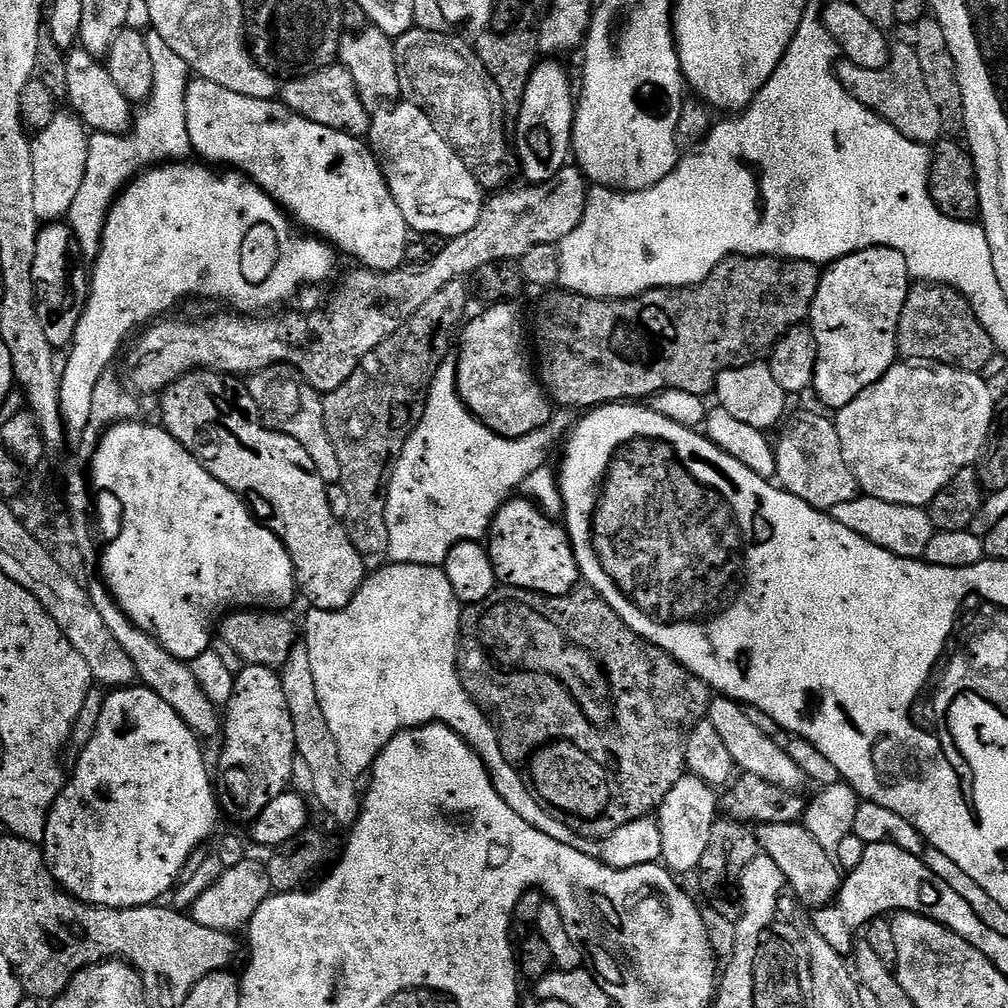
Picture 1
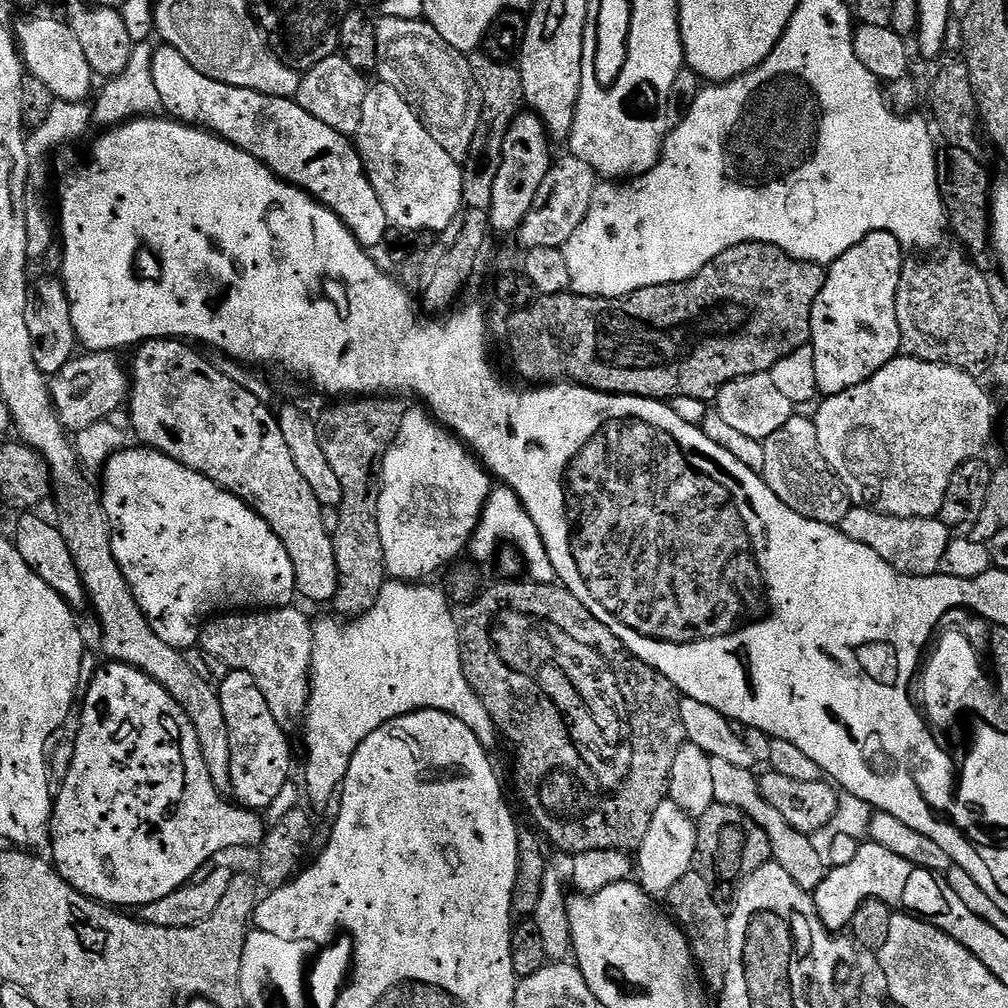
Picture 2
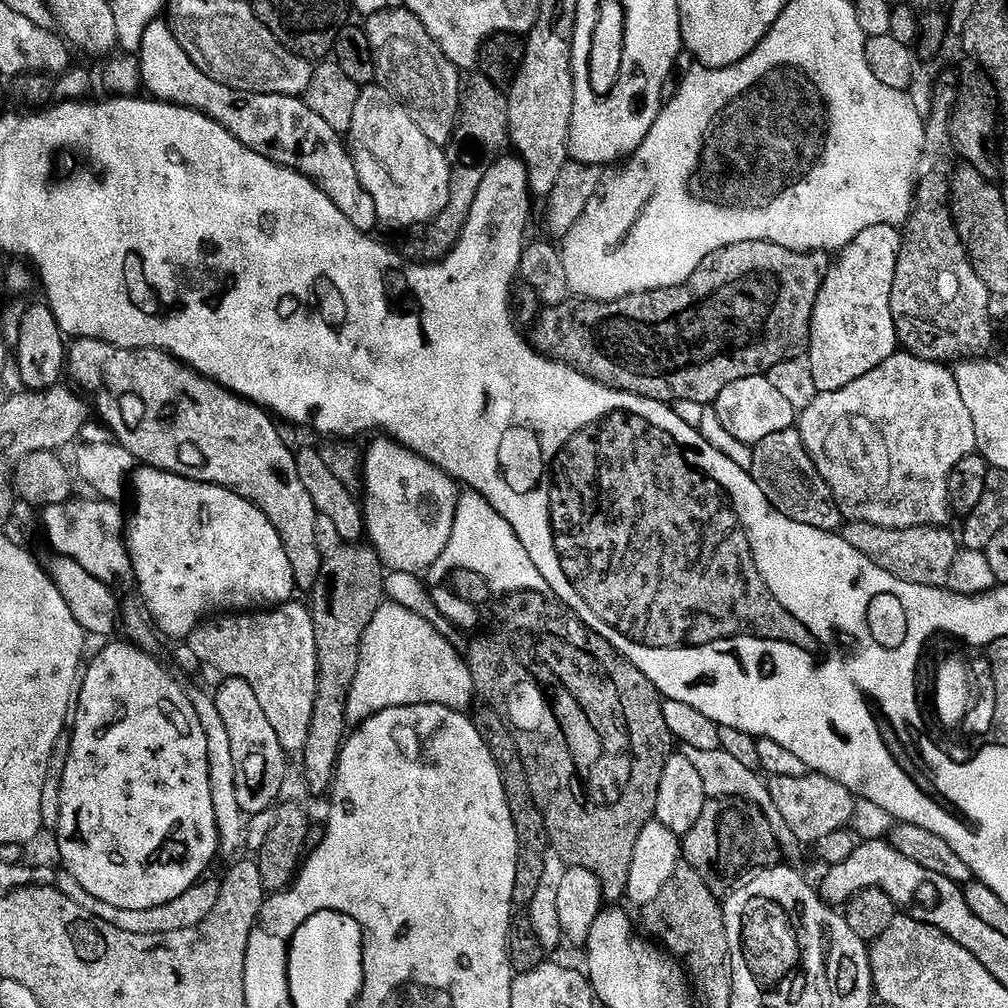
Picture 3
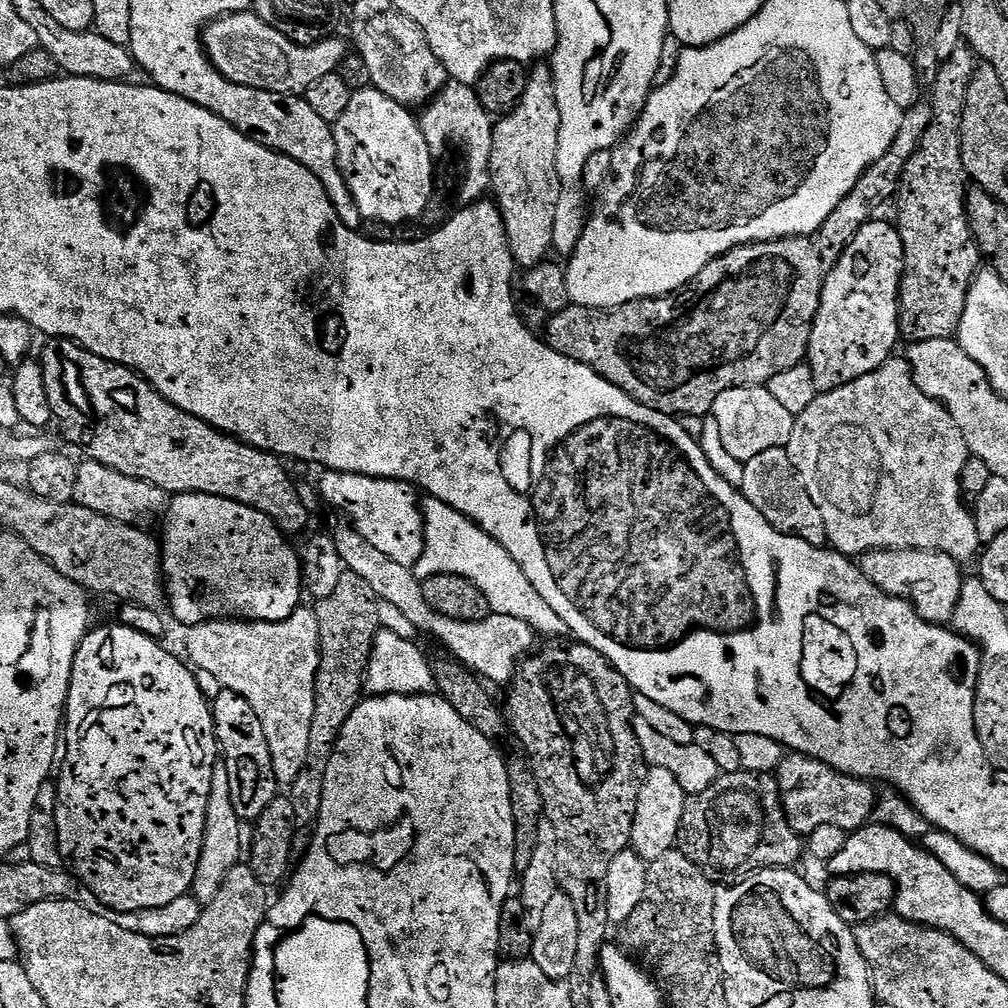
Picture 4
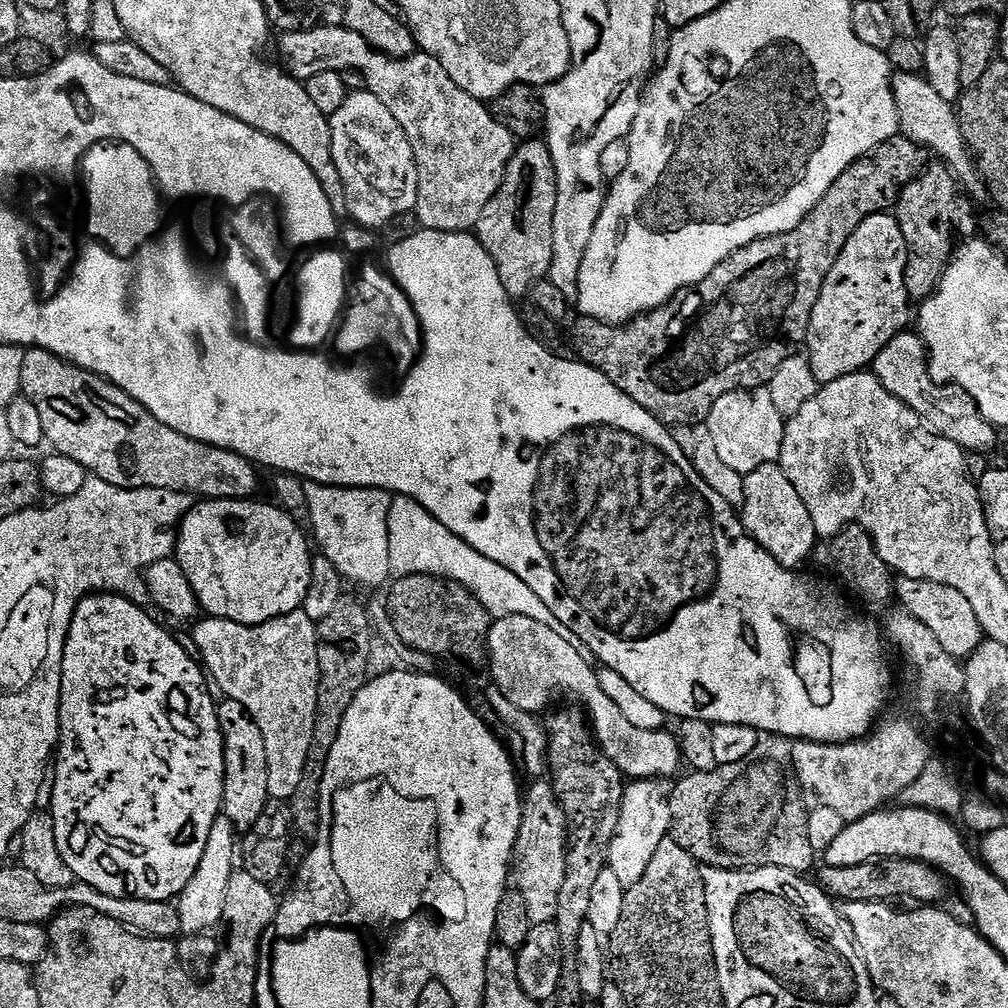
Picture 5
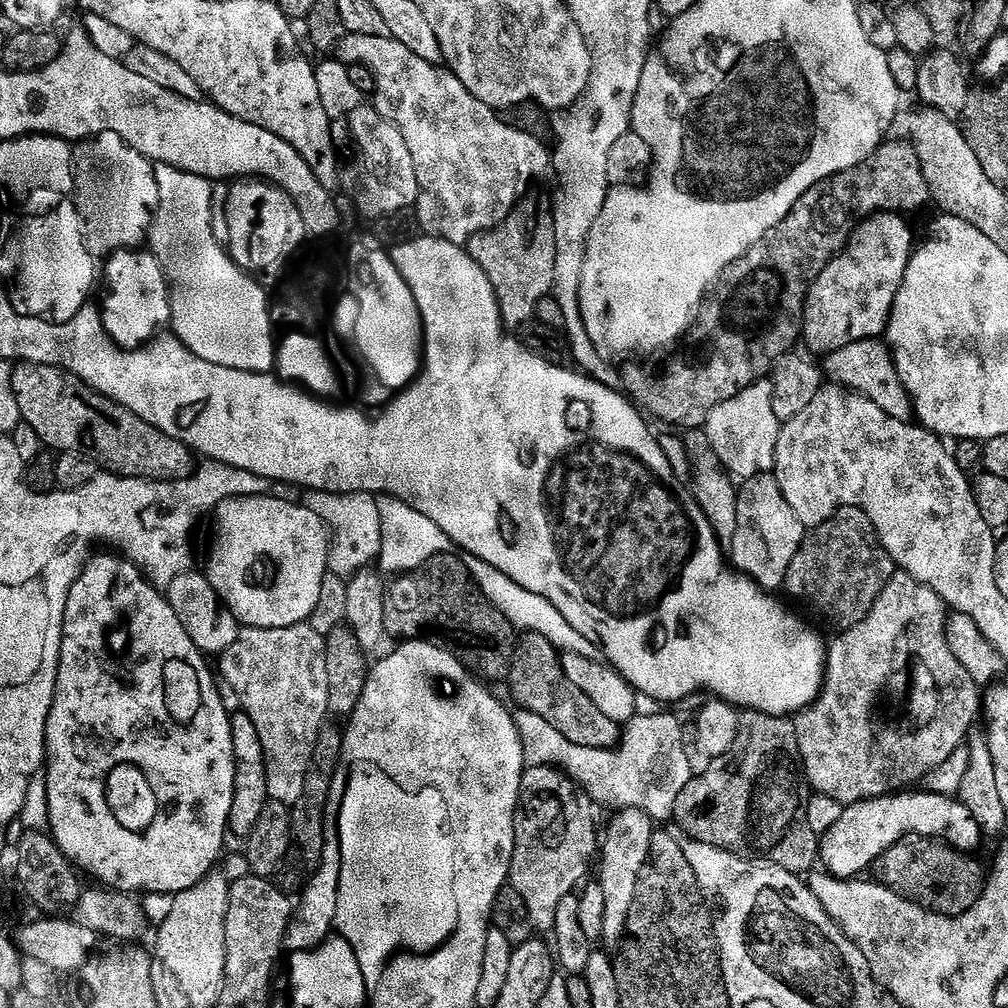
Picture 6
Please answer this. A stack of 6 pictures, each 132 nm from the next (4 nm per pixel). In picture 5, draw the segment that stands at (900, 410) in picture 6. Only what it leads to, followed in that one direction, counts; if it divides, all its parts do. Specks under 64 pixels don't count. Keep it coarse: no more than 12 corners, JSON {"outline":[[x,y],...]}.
{"outline":[[899,332],[870,371],[933,432],[965,450],[998,429],[970,394],[937,384],[924,341]]}

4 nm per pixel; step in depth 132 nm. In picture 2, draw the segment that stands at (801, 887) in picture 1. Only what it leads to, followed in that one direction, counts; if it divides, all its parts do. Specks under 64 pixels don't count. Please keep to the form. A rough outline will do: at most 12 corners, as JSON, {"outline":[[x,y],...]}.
{"outline":[[712,760],[716,803],[770,840],[772,860],[804,892],[825,878],[811,835],[762,798],[753,769]]}

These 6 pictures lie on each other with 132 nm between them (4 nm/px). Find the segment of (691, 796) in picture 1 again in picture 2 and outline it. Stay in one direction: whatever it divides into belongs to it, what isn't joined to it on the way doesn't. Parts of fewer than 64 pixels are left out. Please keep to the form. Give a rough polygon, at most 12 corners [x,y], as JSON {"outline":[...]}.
{"outline":[[669,798],[638,845],[640,886],[666,894],[693,869],[697,823]]}

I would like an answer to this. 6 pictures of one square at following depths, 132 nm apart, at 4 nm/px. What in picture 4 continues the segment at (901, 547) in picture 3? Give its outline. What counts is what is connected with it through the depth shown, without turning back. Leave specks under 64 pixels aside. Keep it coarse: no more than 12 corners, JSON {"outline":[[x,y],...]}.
{"outline":[[921,548],[867,553],[874,586],[923,620],[951,621],[962,583],[953,556]]}

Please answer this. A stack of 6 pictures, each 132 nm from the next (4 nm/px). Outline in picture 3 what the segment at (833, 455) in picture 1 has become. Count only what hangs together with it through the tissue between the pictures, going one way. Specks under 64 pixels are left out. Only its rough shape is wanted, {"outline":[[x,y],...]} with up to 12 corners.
{"outline":[[795,427],[754,445],[773,508],[827,532],[840,508]]}

